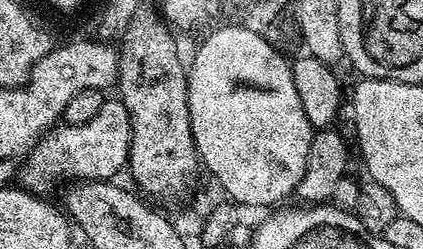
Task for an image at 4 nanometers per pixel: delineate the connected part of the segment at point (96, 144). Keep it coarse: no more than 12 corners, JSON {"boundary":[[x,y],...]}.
{"boundary":[[107,98],[88,125],[55,126],[20,168],[39,196],[65,179],[110,181],[130,118]]}

